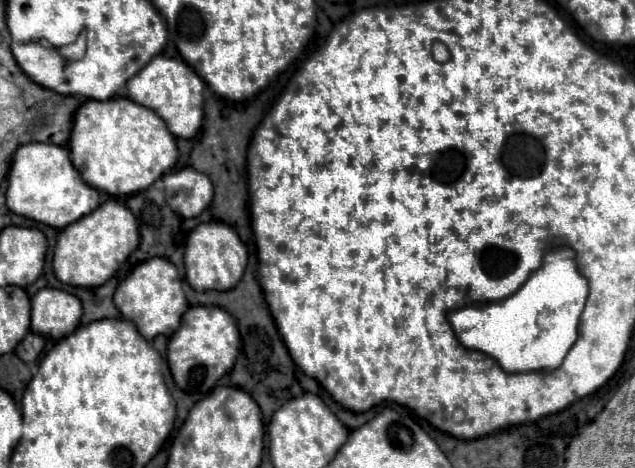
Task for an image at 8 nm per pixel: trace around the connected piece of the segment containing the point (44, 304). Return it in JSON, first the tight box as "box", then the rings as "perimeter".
{"box":[31,288,81,340],"perimeter":[[[43,288],[31,298],[31,330],[39,336],[61,340],[69,336],[81,320],[81,302],[57,288]]]}

